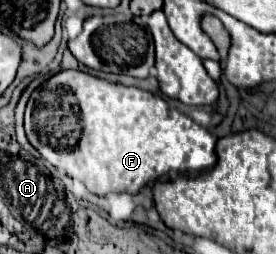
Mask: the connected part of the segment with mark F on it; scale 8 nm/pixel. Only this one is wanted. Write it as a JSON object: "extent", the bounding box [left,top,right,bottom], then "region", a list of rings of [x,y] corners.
{"extent":[24,70,218,196],"region":[[[62,70],[32,92],[26,106],[24,126],[30,144],[42,154],[42,158],[52,166],[66,170],[68,176],[84,182],[84,186],[96,196],[106,196],[108,192],[138,194],[140,188],[156,182],[168,172],[202,172],[214,168],[218,160],[218,138],[208,128],[202,128],[192,118],[170,108],[160,96],[134,86],[112,84],[78,70]]]}

